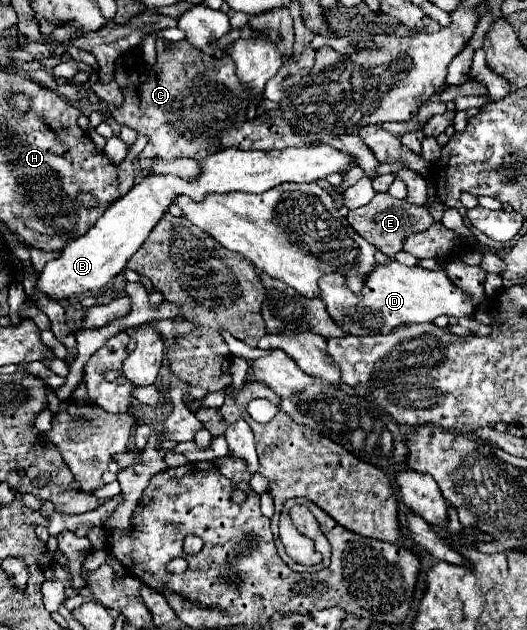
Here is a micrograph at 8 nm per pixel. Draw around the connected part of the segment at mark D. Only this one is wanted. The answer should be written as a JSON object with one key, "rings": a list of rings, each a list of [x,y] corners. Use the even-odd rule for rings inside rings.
{"rings":[[[396,261],[388,265],[376,265],[376,271],[368,275],[364,283],[364,295],[352,295],[348,287],[344,287],[344,279],[340,275],[326,275],[320,281],[322,301],[328,307],[328,313],[340,327],[344,327],[352,335],[376,335],[390,333],[394,327],[404,323],[426,323],[434,321],[440,315],[448,317],[470,317],[476,311],[476,303],[468,293],[458,289],[444,269],[430,271],[422,267],[406,267]]]}

